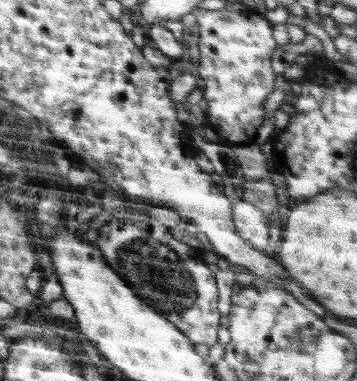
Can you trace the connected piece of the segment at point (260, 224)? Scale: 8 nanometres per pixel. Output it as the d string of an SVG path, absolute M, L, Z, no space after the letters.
M238 201L234 205L234 226L237 234L240 234L246 241L257 250L264 251L268 245L268 219L266 215L252 203L248 201Z

